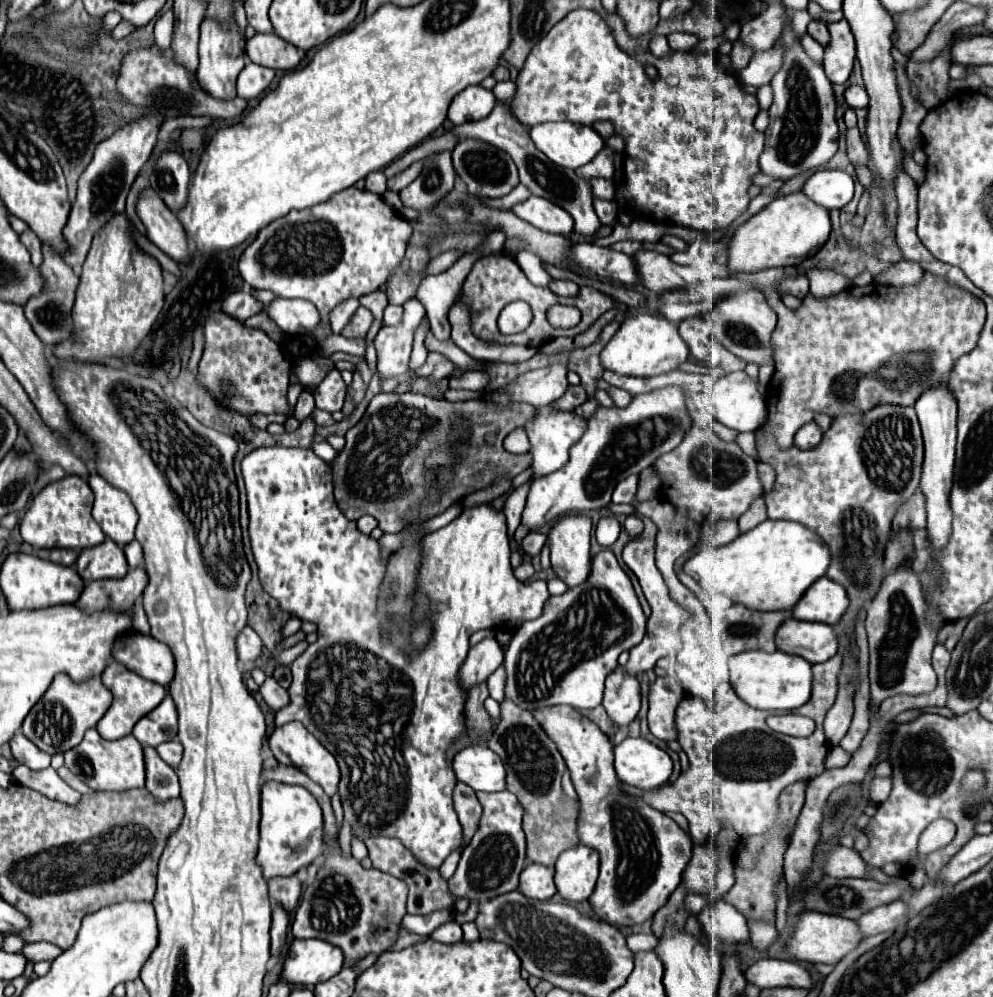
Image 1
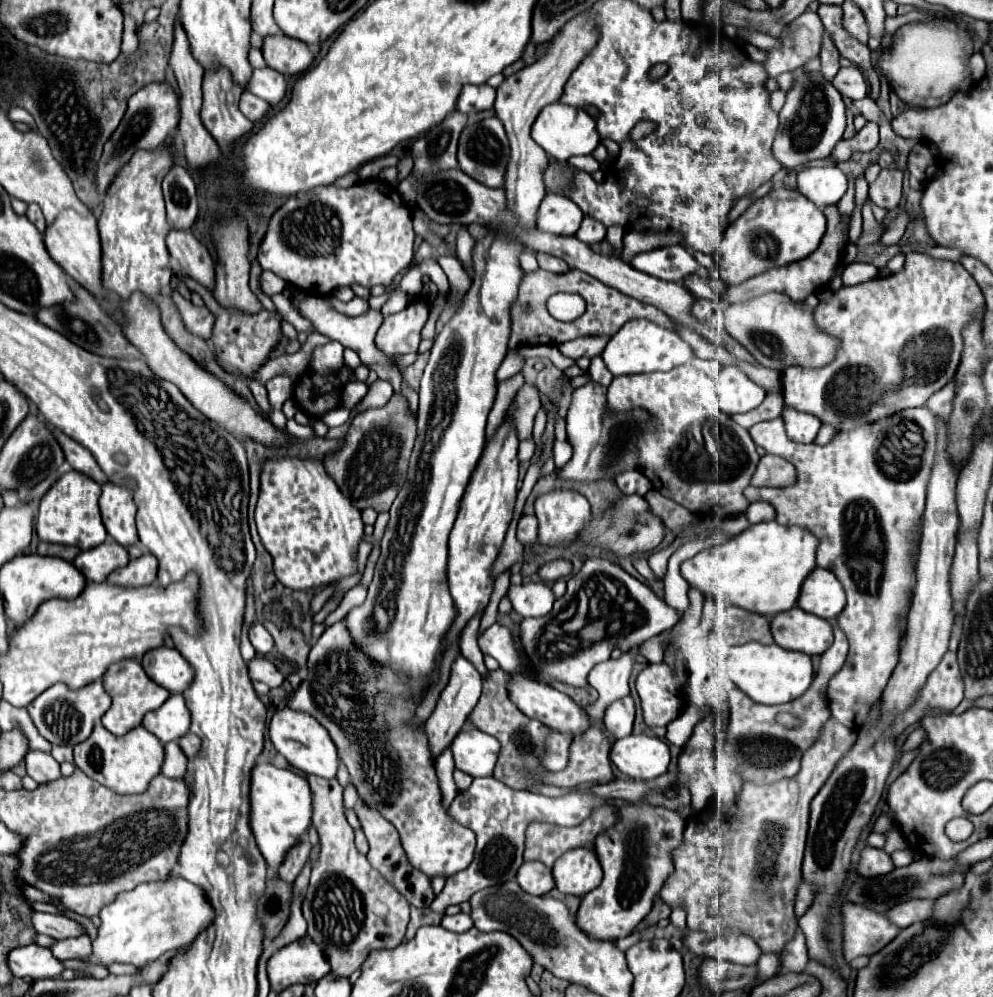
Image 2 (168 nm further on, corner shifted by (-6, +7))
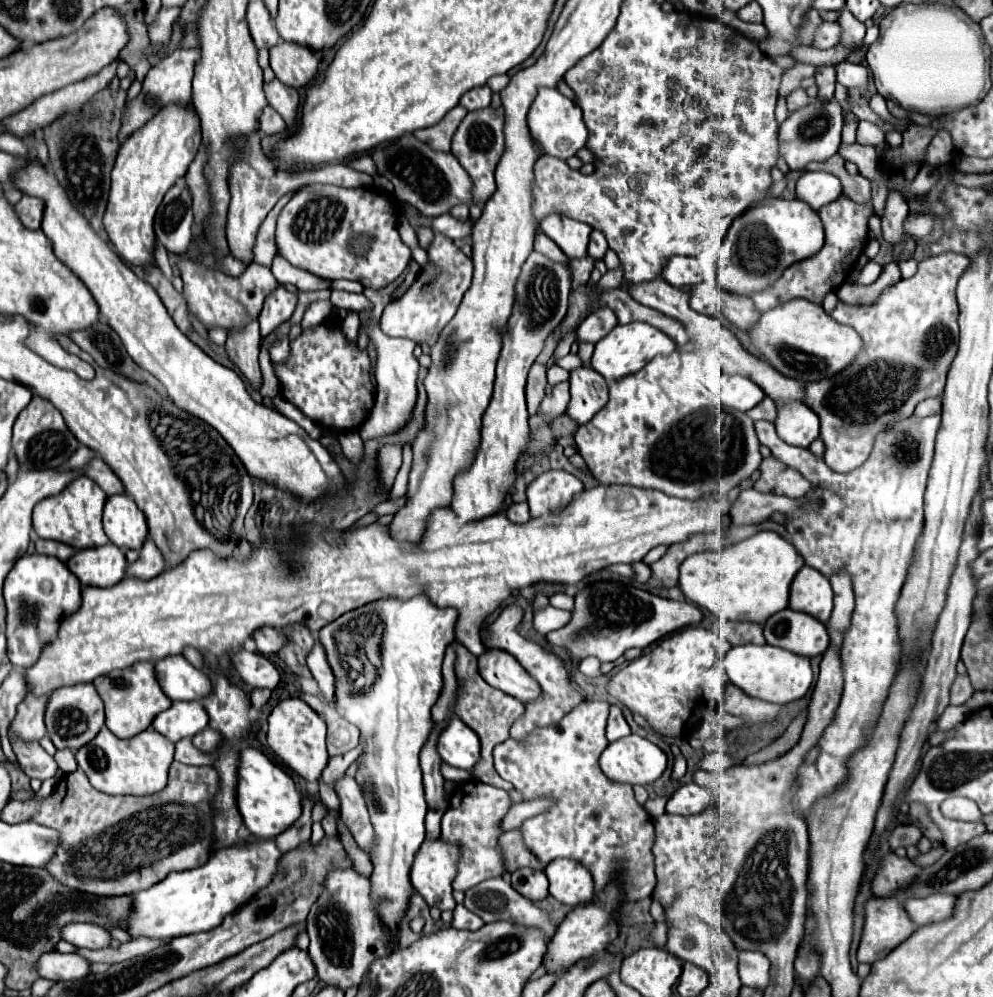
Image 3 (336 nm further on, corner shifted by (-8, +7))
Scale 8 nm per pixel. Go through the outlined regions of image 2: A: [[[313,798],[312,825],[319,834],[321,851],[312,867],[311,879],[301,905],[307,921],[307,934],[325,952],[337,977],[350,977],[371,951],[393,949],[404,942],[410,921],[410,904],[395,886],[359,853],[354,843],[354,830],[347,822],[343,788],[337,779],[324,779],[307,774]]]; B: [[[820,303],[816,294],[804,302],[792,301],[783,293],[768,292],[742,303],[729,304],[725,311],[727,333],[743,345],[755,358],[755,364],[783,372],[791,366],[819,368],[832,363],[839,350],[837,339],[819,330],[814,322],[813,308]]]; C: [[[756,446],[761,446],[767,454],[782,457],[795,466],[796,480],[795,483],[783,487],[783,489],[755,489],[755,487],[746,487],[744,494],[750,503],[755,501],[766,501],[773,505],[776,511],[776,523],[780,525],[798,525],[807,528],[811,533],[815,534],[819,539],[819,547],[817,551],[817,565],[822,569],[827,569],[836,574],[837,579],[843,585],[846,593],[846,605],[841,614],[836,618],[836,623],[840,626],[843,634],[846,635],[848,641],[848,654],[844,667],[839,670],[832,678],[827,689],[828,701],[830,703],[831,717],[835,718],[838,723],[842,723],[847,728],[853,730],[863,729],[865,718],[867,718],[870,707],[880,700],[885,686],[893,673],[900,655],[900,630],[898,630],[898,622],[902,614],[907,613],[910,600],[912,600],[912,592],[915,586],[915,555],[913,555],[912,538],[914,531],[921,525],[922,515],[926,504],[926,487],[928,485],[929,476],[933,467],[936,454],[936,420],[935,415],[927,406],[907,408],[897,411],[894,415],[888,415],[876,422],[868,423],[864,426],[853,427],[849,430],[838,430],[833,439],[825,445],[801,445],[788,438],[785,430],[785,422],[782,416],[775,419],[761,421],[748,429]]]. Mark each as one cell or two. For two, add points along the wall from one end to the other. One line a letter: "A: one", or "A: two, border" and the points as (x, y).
A: one
B: one
C: one

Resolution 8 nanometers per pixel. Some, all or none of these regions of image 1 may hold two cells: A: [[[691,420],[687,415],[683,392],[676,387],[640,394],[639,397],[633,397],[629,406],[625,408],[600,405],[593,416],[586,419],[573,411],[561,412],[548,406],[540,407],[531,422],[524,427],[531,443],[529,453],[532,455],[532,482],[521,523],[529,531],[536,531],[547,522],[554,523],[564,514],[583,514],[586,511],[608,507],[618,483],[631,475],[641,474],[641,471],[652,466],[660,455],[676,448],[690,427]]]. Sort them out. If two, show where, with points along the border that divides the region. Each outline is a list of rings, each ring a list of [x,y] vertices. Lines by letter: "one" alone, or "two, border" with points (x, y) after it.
A: two, border (586, 419), (582, 434), (568, 449), (569, 453), (566, 462), (559, 469), (532, 479)

